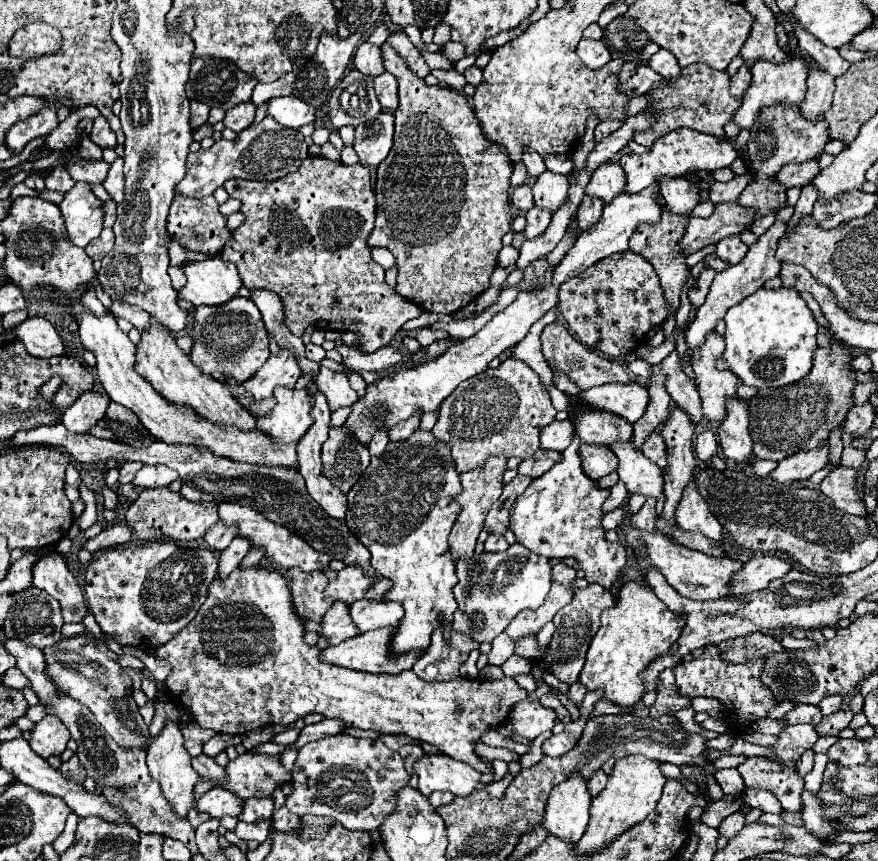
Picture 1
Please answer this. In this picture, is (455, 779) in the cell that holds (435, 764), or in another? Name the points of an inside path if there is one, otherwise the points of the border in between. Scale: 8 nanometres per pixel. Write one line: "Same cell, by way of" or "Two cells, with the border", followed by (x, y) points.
Same cell, by way of (445, 769)

